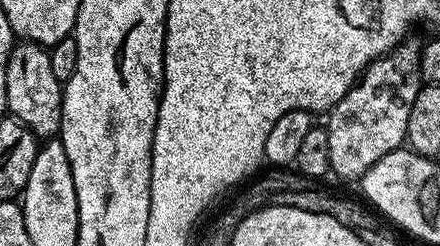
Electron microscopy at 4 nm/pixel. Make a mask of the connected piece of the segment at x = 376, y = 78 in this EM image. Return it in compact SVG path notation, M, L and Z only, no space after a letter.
M403 40L391 48L383 58L378 58L366 67L361 78L347 94L329 111L328 120L324 125L328 132L328 160L331 171L342 178L361 179L362 175L376 164L388 152L399 149L407 141L406 129L412 112L412 104L416 104L416 96L424 85L420 72L420 58L422 56L423 43Z

